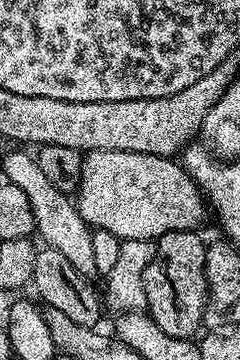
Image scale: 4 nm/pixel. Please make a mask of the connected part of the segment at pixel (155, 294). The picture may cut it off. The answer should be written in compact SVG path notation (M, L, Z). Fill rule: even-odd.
M198 231L164 233L156 241L148 269L144 269L145 310L168 337L193 340L199 334L198 327L203 326L208 298L204 269L208 243L200 236Z

